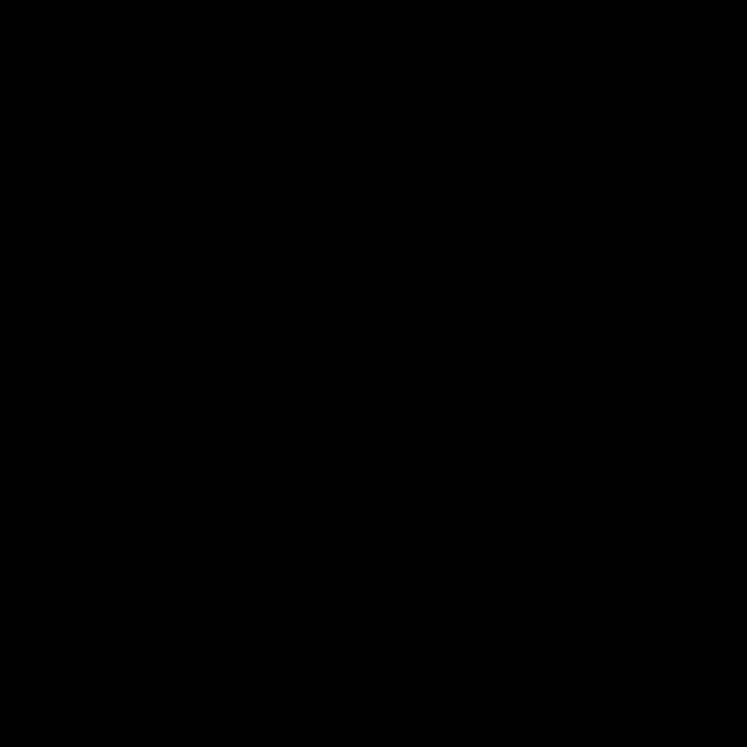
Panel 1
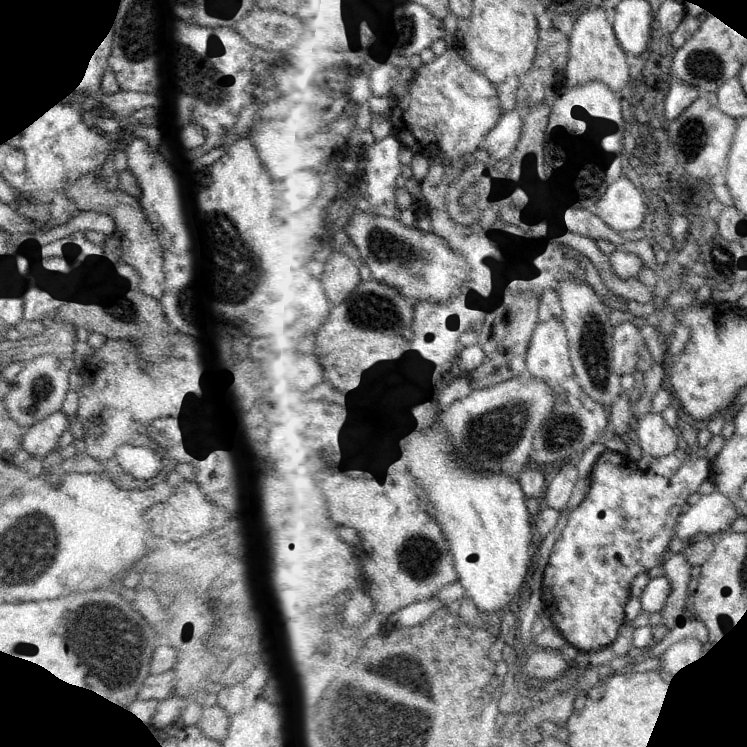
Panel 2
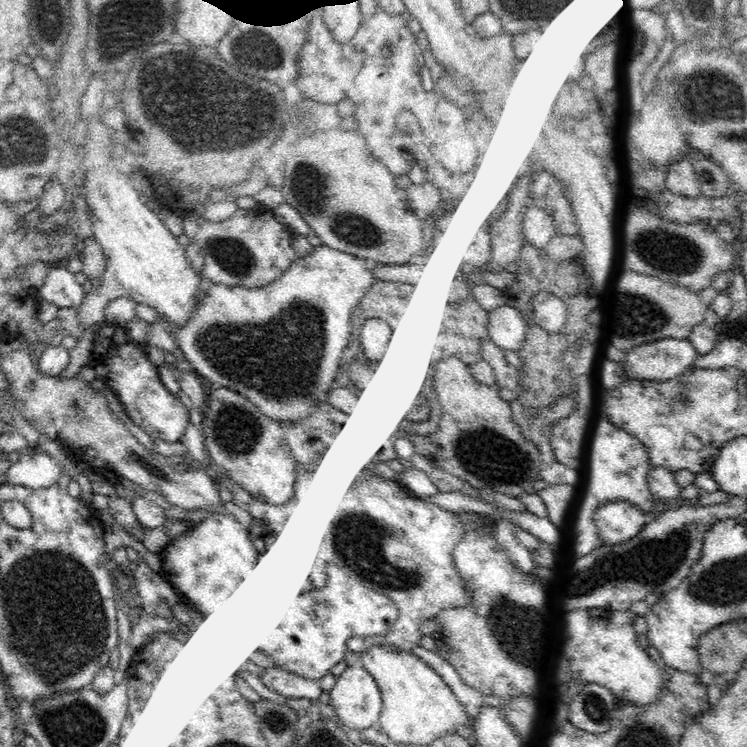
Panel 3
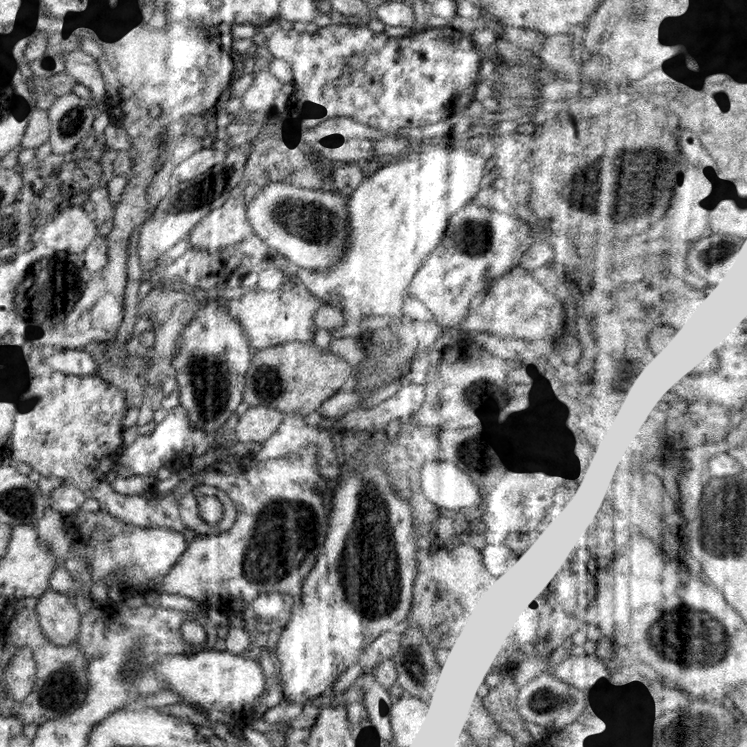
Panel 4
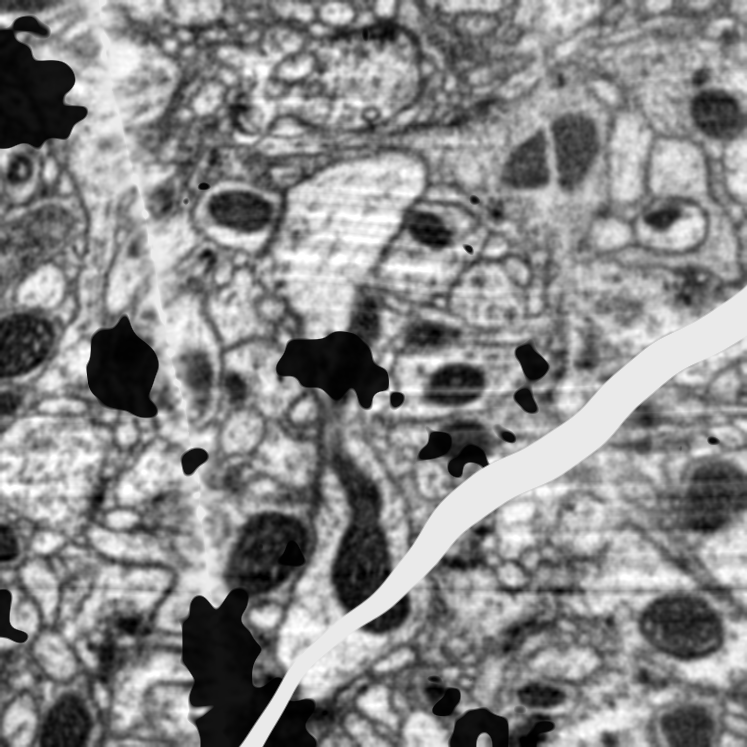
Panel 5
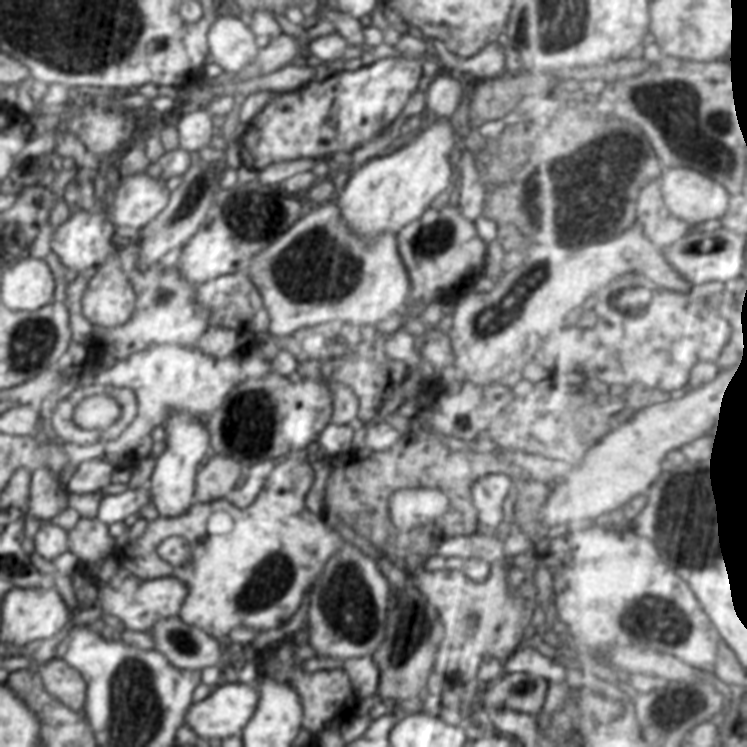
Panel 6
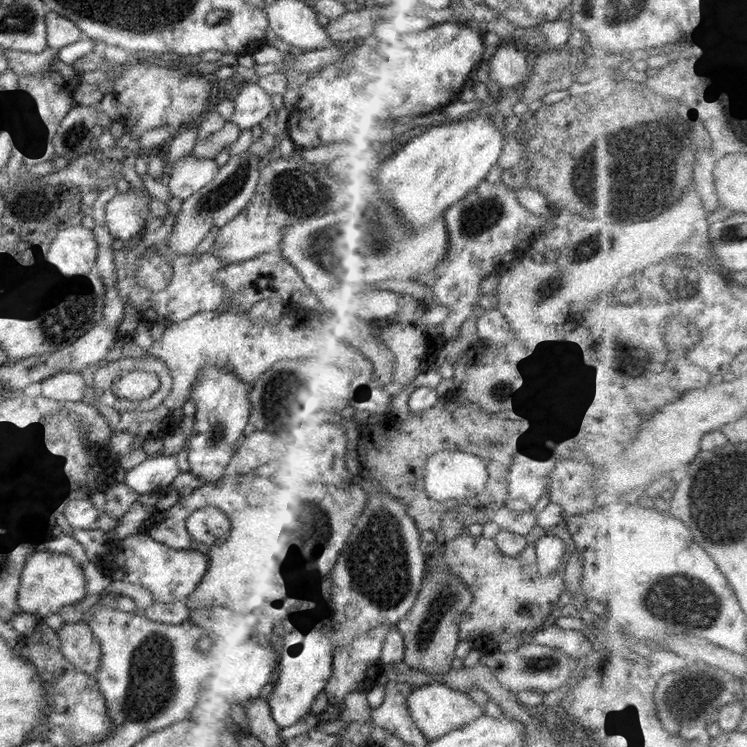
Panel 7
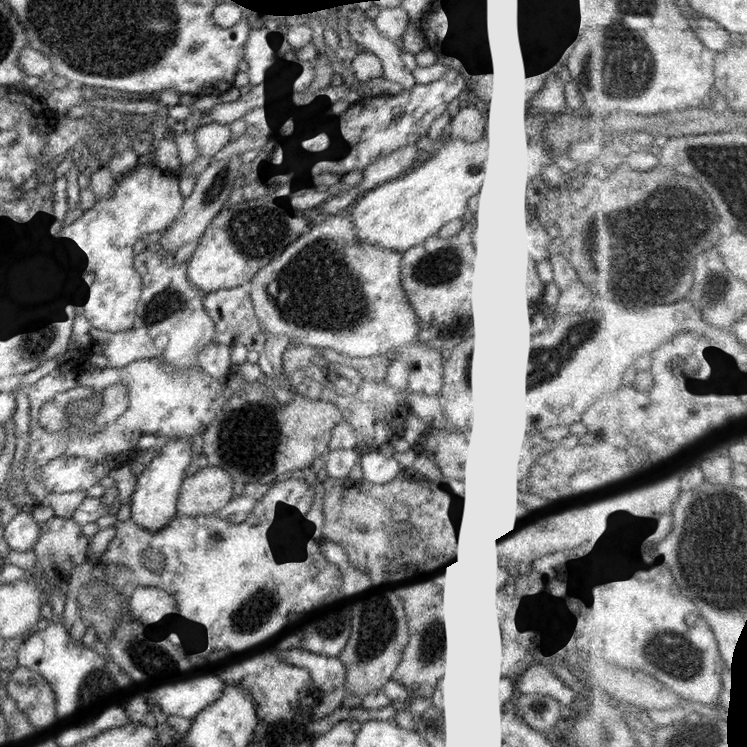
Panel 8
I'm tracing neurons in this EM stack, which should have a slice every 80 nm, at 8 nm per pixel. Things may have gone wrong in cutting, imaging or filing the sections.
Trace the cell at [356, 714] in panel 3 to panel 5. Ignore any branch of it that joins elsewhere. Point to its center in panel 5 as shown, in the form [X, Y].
[46, 289]

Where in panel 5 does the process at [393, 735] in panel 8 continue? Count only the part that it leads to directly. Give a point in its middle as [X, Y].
[424, 740]

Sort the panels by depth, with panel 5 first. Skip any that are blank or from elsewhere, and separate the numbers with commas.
5, 4, 2, 7, 6, 8, 3

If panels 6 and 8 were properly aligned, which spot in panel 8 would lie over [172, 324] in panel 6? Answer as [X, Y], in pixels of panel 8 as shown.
[167, 334]

